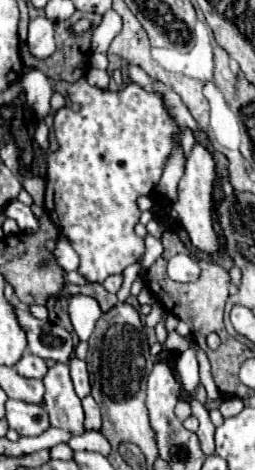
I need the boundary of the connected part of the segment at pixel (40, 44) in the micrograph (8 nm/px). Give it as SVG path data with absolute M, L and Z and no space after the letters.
M37 17L29 23L29 37L27 37L29 53L37 59L47 59L55 53L55 39L53 39L53 21L47 17Z

